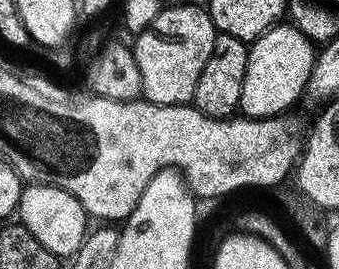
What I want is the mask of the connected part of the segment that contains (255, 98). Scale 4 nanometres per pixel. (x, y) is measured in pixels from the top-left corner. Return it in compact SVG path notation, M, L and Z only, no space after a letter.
M280 23L249 45L249 67L245 67L245 87L241 87L239 108L244 117L278 118L299 96L307 93L307 84L315 66L316 46L294 23Z

